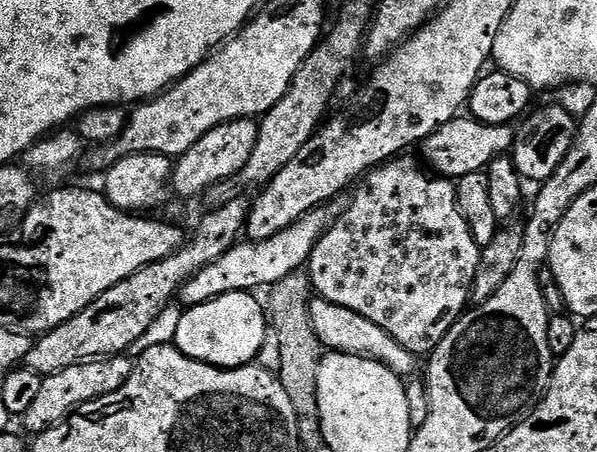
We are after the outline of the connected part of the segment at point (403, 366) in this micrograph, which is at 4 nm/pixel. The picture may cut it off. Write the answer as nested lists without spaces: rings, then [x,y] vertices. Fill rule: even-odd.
[[[321,297],[309,301],[308,306],[310,307],[310,319],[314,323],[314,331],[325,350],[368,357],[372,361],[390,367],[390,371],[394,371],[401,379],[411,378],[415,374],[412,372],[416,369],[417,354],[402,347],[402,343],[398,343],[394,335],[382,331],[378,323],[370,323],[366,315],[358,315],[358,311],[350,311],[350,307],[338,307],[338,303],[330,303]]]

